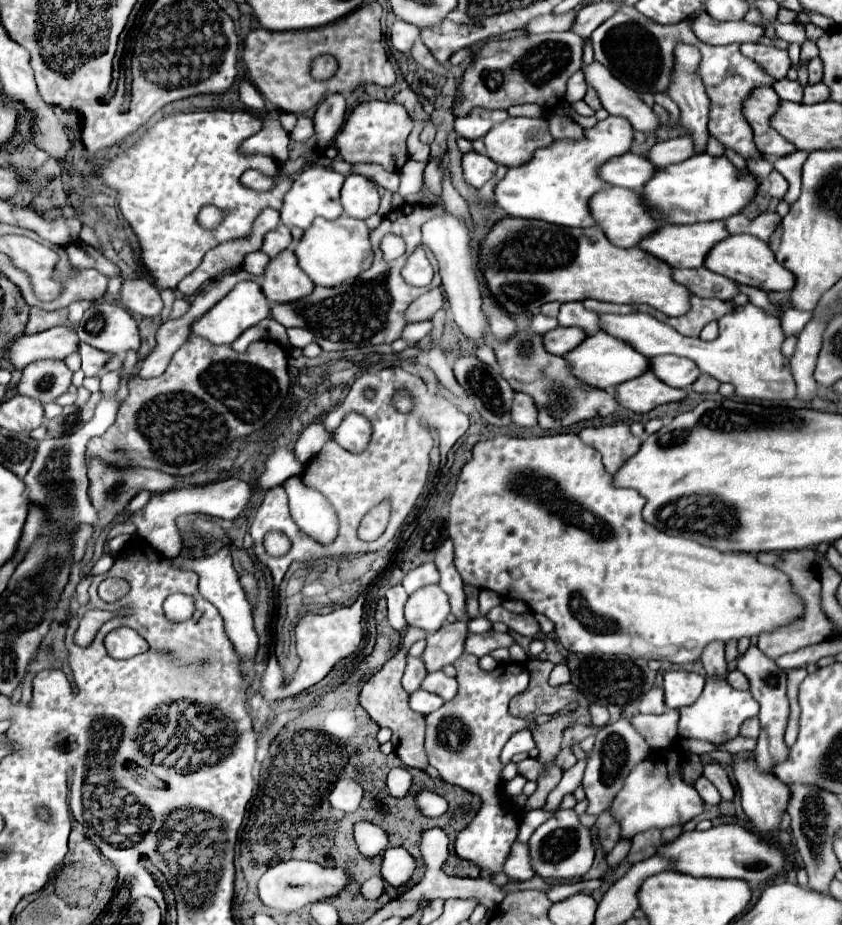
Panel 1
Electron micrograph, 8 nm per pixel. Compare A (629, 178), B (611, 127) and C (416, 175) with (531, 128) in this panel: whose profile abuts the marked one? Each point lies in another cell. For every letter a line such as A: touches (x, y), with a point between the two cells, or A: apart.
A: apart
B: touches (531, 156)
C: apart

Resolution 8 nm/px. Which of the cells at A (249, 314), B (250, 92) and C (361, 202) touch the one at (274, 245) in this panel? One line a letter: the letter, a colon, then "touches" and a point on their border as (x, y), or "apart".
A: apart
B: apart
C: apart

